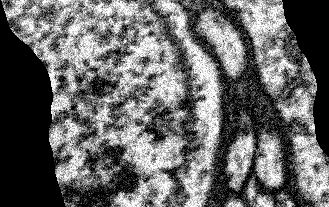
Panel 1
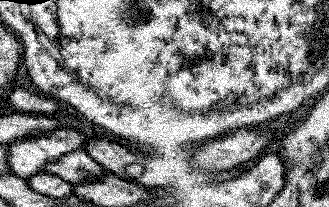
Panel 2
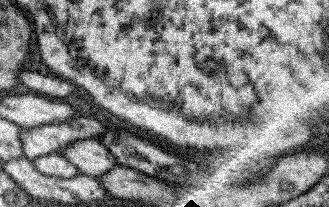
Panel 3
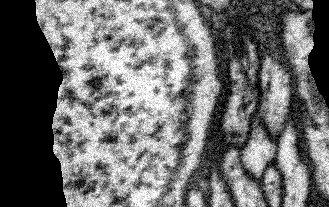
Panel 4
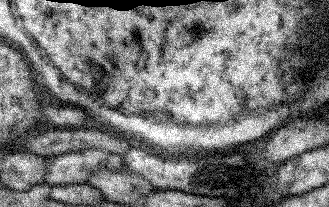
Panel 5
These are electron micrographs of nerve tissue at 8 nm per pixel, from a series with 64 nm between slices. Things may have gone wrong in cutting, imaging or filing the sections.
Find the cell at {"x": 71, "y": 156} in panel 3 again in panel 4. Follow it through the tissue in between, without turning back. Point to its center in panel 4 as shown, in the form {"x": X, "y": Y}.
{"x": 258, "y": 151}

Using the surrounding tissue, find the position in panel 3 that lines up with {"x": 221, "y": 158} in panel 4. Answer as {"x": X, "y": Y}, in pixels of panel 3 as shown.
{"x": 105, "y": 125}

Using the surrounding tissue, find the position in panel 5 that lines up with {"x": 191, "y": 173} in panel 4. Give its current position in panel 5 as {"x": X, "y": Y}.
{"x": 91, "y": 114}

